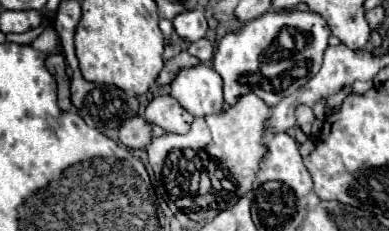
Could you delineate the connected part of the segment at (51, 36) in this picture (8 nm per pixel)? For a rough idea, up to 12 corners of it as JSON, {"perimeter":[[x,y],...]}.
{"perimeter":[[49,26],[31,42],[35,50],[53,54],[59,50],[59,36]]}

